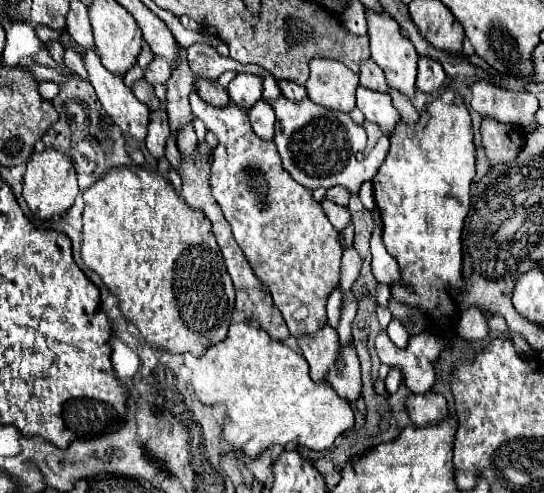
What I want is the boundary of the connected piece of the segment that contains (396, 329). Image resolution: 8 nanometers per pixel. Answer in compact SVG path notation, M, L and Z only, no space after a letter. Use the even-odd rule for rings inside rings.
M393 318L386 331L397 347L406 348L410 335L401 321Z

